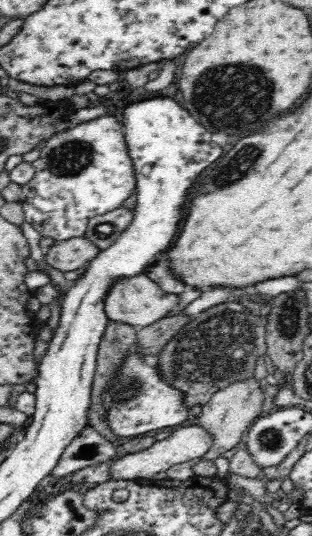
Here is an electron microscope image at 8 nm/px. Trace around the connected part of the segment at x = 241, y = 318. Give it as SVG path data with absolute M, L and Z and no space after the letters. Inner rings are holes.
M224 301L192 316L192 321L159 352L158 368L170 386L184 392L188 407L195 403L204 405L215 391L254 374L256 359L267 351L267 342L264 339L266 324L267 318L258 318L244 310L236 301Z

